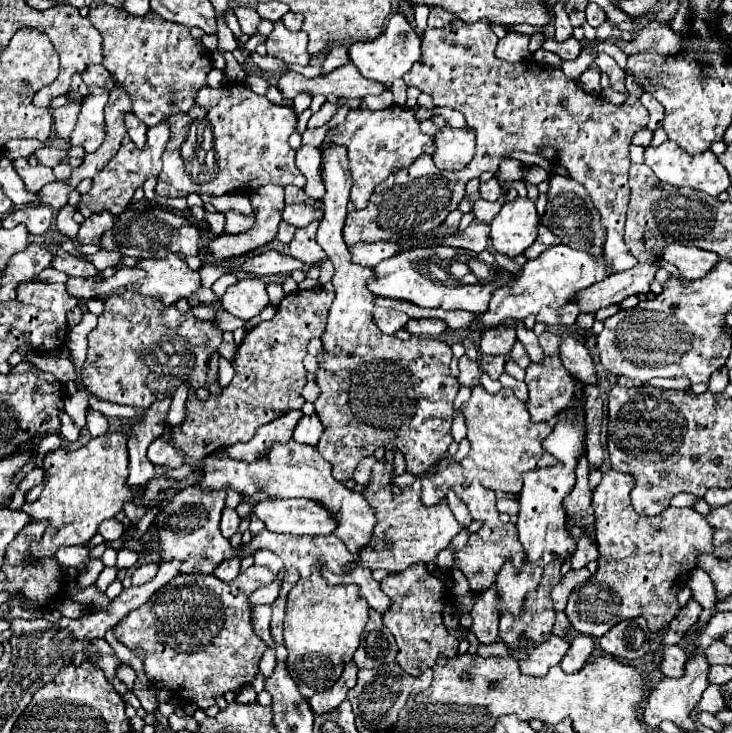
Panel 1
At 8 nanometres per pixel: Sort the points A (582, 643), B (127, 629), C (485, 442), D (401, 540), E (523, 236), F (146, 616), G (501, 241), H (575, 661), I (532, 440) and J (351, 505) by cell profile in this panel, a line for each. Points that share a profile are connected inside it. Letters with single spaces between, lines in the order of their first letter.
A H
B F
C I
D
E G
J

